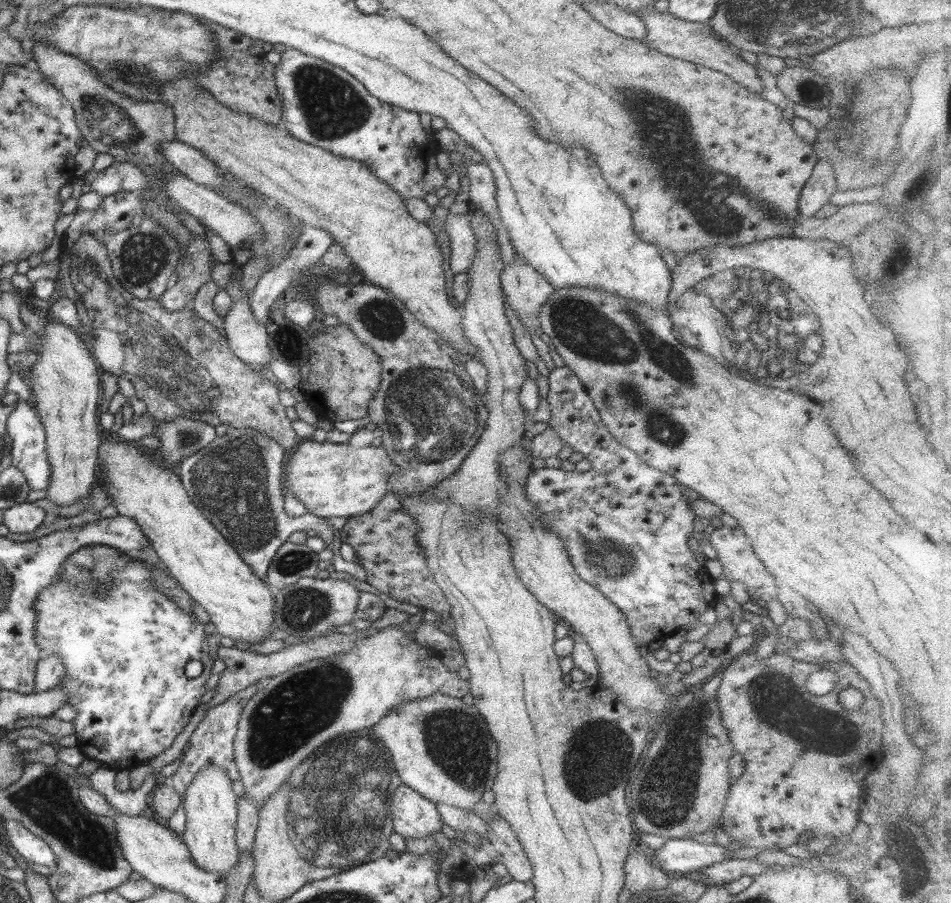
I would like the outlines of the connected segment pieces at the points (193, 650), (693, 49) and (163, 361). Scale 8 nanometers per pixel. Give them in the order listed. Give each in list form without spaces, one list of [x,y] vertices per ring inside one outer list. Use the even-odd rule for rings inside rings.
[[[96,545],[72,553],[60,567],[57,579],[43,588],[43,592],[35,598],[35,614],[38,614],[38,622],[35,624],[35,642],[38,642],[41,656],[47,657],[55,654],[61,658],[65,668],[65,675],[62,675],[59,683],[56,683],[51,689],[63,690],[67,703],[72,704],[76,709],[77,715],[74,720],[71,720],[71,723],[78,740],[77,747],[87,759],[99,761],[100,765],[105,764],[114,773],[137,768],[160,756],[172,746],[174,740],[178,738],[178,734],[184,732],[186,724],[200,704],[200,698],[206,694],[207,689],[204,686],[212,674],[214,661],[208,653],[210,648],[204,631],[205,626],[198,621],[195,615],[179,609],[179,606],[169,596],[153,585],[153,572],[148,565],[143,563],[143,560],[127,561],[117,550],[114,552],[108,546]],[[190,660],[200,660],[203,664],[203,671],[196,678],[188,678],[184,673],[186,664]]]
[[[654,6],[641,10],[638,16],[644,21],[647,28],[644,43],[654,50],[672,58],[693,62],[705,68],[722,72],[754,93],[762,93],[764,90],[764,83],[758,76],[754,65],[744,61],[739,55],[740,49],[737,46],[732,46],[731,42],[718,35],[709,24],[688,22],[676,18],[668,11],[661,13]]]
[[[83,234],[72,244],[71,249],[62,249],[62,256],[66,258],[64,266],[68,268],[58,270],[58,283],[62,284],[55,284],[55,292],[49,300],[29,297],[31,307],[49,311],[52,303],[60,298],[72,300],[82,324],[80,338],[87,344],[88,350],[91,350],[92,358],[95,358],[101,370],[111,371],[112,374],[128,378],[128,382],[132,382],[135,396],[146,403],[151,418],[162,423],[173,418],[186,417],[213,427],[226,424],[236,430],[260,431],[283,446],[288,454],[292,452],[300,438],[292,428],[286,408],[280,403],[278,387],[238,358],[230,350],[227,339],[212,324],[197,317],[189,306],[180,311],[167,312],[162,310],[159,300],[134,298],[114,277],[106,245],[94,235]]]

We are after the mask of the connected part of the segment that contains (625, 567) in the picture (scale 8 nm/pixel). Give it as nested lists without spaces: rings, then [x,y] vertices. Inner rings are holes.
[[[566,365],[563,367],[554,367],[548,377],[549,393],[547,394],[547,400],[548,405],[550,405],[550,419],[547,424],[557,432],[557,435],[567,446],[570,446],[570,448],[573,448],[576,452],[580,452],[583,458],[591,462],[592,467],[586,472],[578,472],[576,470],[563,471],[560,468],[533,470],[527,478],[525,490],[528,497],[527,501],[534,503],[536,508],[541,512],[541,523],[549,529],[552,529],[555,533],[558,533],[560,540],[563,540],[564,548],[566,548],[566,552],[568,552],[571,563],[578,573],[578,576],[580,576],[584,582],[590,584],[590,586],[596,587],[618,610],[624,613],[635,644],[641,646],[643,642],[650,643],[656,642],[656,640],[664,640],[679,629],[684,629],[684,626],[691,626],[695,620],[698,620],[698,618],[706,612],[706,609],[713,606],[717,595],[714,578],[710,576],[710,573],[708,573],[704,565],[698,563],[694,552],[688,547],[688,538],[690,538],[692,531],[695,530],[694,521],[697,517],[695,512],[689,509],[691,501],[682,493],[684,492],[684,487],[682,487],[673,476],[648,466],[638,454],[632,452],[632,450],[624,446],[623,443],[618,442],[618,439],[608,430],[608,427],[602,422],[602,419],[600,419],[598,410],[596,410],[592,400],[588,397],[588,393],[582,386],[580,379],[570,368]],[[562,392],[572,392],[572,400],[568,403],[562,402],[560,399]]]

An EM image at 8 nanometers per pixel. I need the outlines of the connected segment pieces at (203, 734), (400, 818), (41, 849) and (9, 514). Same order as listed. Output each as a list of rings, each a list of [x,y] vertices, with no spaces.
[[[251,687],[249,690],[244,690],[233,694],[226,702],[214,705],[208,710],[206,717],[199,724],[199,727],[192,733],[186,749],[181,765],[177,772],[168,780],[170,788],[178,792],[180,796],[180,807],[178,811],[168,820],[166,827],[174,834],[182,835],[186,829],[186,810],[184,809],[184,796],[188,786],[191,786],[192,780],[199,774],[200,770],[206,770],[210,766],[218,766],[220,770],[224,770],[224,774],[228,774],[228,778],[234,781],[241,780],[237,765],[234,761],[233,746],[237,733],[237,724],[240,718],[240,713],[243,706],[248,702],[249,698],[255,693],[256,688]]]
[[[404,784],[393,795],[389,809],[394,832],[404,838],[426,838],[444,826],[436,804]]]
[[[5,820],[5,828],[8,832],[9,843],[26,861],[36,862],[36,864],[44,866],[56,865],[56,855],[43,838],[32,834],[27,827],[16,820]]]
[[[28,501],[3,511],[3,523],[16,534],[34,532],[48,518],[44,509]]]

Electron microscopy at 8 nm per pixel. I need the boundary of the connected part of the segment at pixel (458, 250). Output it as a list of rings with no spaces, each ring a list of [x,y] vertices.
[[[449,213],[445,227],[451,240],[451,271],[455,275],[467,274],[477,255],[477,236],[471,227],[470,215]]]

